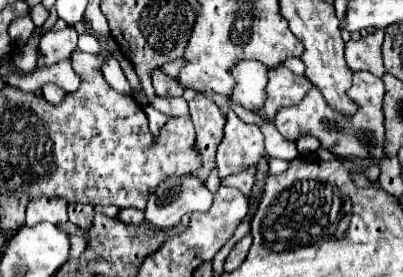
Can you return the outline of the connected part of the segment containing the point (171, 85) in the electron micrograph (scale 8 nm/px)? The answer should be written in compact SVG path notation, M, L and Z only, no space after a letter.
M160 68L152 70L152 82L158 96L182 96L184 90L178 86L178 78L170 78L168 74L162 74Z

